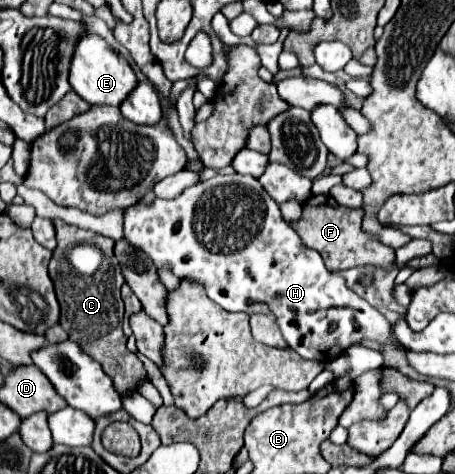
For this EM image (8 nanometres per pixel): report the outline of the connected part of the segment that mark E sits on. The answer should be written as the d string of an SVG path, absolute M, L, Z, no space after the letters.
M83 33L81 39L77 41L77 47L71 59L69 83L73 91L77 91L77 95L91 105L121 105L123 99L135 89L137 77L129 67L129 63L119 53L115 53L105 43L105 39L93 33Z

